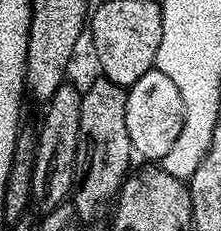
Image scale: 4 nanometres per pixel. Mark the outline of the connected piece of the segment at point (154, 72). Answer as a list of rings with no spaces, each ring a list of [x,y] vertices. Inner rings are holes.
[[[154,68],[131,85],[126,94],[125,123],[134,154],[141,155],[142,160],[149,163],[162,161],[172,150],[184,125],[184,104],[180,91],[169,75]]]

